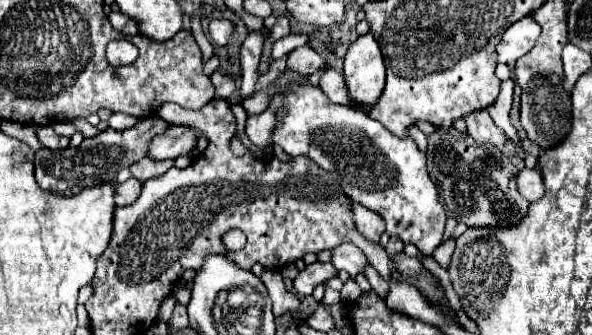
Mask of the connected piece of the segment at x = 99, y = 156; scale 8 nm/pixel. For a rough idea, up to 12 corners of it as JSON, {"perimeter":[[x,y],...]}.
{"perimeter":[[141,117],[77,149],[37,151],[37,183],[65,195],[113,181],[171,123]]}

